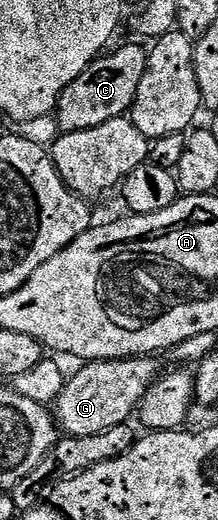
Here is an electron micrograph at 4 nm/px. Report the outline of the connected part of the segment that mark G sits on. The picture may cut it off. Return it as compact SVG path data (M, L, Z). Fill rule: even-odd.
M154 360L88 361L79 367L83 369L73 375L71 373L53 405L53 413L62 432L68 437L88 437L128 424L139 408L139 401L146 395L148 386L156 380L157 372L151 361Z

